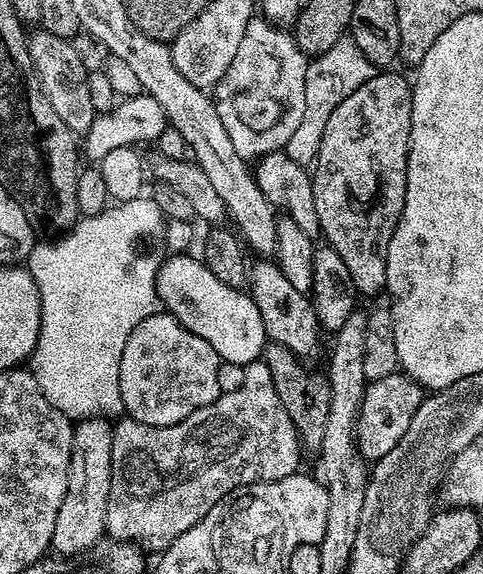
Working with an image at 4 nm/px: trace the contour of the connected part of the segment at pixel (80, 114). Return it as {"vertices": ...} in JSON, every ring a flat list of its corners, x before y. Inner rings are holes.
{"vertices":[[42,29,34,31,37,32,28,36,27,46,33,62,33,71,39,77,43,93,47,101,51,101,55,113,59,113,63,125,67,125,75,133,84,133,95,118,93,91,89,88,89,71,70,40]]}

